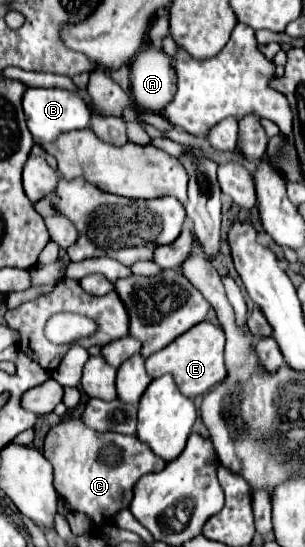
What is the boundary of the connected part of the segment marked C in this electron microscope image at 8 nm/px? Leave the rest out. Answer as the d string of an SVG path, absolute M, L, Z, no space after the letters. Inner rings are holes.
M80 418L64 420L50 428L46 442L44 442L44 456L54 466L54 486L58 494L66 498L66 502L72 506L74 512L88 514L96 522L96 528L102 524L104 518L110 518L118 510L130 506L132 488L136 480L140 480L146 472L160 472L166 466L166 462L160 456L156 456L150 450L150 446L140 442L138 438L130 438L130 436L116 434L116 432L106 432L98 436L92 428L86 428L86 424Z

